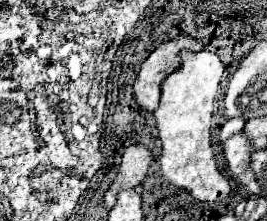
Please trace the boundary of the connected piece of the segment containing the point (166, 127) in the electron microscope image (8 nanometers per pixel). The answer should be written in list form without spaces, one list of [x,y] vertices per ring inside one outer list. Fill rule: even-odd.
[[[182,59],[182,67],[166,77],[162,83],[160,105],[154,111],[158,133],[162,139],[162,177],[176,187],[192,193],[198,201],[216,203],[228,197],[230,181],[216,165],[216,147],[212,145],[212,115],[218,85],[224,73],[220,59]]]

